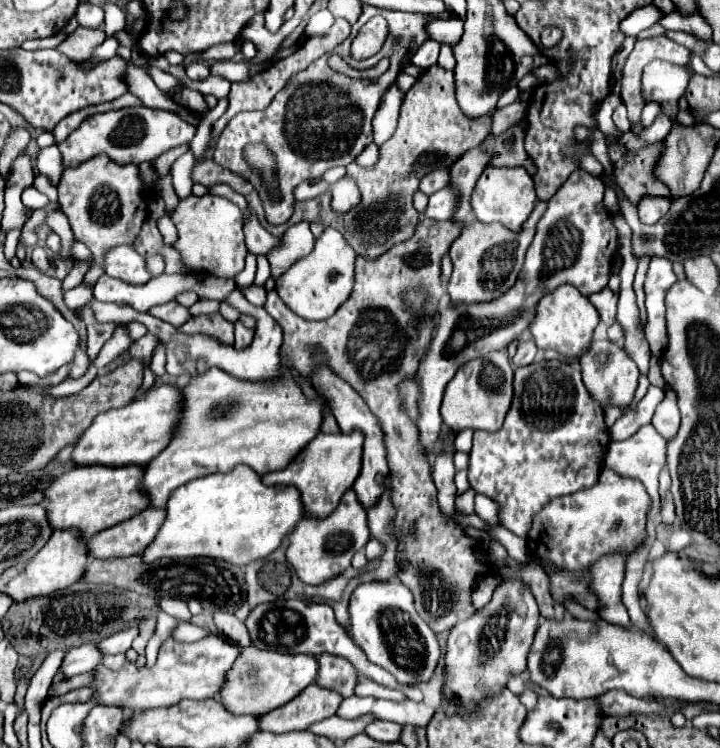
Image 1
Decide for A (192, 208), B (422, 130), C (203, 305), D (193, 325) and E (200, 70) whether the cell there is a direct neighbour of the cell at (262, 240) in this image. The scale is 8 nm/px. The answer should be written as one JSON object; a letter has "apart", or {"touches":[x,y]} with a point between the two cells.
{"A":{"touches":[243,234]},"B":{"touches":[261,224]},"C":"apart","D":"apart","E":"apart"}

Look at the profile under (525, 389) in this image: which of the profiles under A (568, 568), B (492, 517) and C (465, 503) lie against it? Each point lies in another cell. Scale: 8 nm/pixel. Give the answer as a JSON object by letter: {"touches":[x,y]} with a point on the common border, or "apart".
{"A":{"touches":[562,495]},"B":{"touches":[496,502]},"C":{"touches":[473,489]}}

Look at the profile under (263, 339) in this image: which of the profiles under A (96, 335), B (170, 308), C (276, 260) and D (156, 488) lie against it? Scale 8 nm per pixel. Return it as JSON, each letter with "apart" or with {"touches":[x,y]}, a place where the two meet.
{"A":{"touches":[109,321]},"B":{"touches":[163,319]},"C":"apart","D":{"touches":[238,378]}}

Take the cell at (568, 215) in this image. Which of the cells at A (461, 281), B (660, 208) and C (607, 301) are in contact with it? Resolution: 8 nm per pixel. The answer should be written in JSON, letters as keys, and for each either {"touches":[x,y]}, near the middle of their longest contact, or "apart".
{"A":{"touches":[518,273]},"B":"apart","C":{"touches":[598,290]}}

